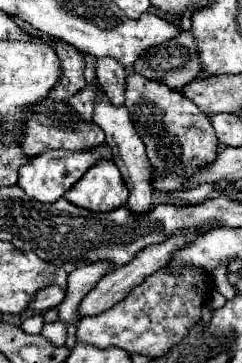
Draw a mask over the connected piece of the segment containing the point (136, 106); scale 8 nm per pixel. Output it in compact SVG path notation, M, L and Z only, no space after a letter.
M134 70L126 76L126 106L136 132L140 134L148 160L154 168L164 168L168 172L192 174L198 166L212 162L218 154L218 138L210 124L210 118L202 114L194 102L184 98L178 90L164 86L162 82L152 82Z

